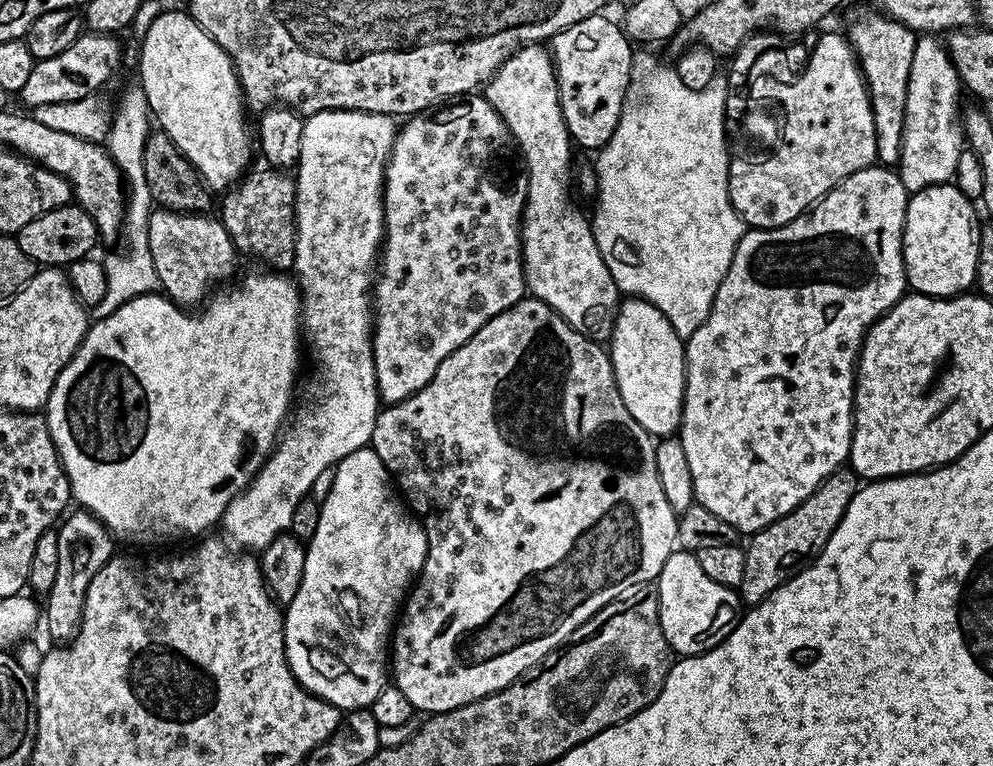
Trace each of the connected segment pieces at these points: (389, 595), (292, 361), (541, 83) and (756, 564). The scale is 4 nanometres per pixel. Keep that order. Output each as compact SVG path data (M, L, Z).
M371 446L354 450L354 454L342 458L335 469L334 486L327 498L320 504L318 530L314 530L314 538L307 541L306 544L308 549L306 566L302 574L302 582L298 586L298 594L294 594L294 598L286 605L284 612L284 649L292 677L307 692L311 692L312 695L322 698L327 704L333 704L335 708L341 710L367 709L389 683L390 633L393 631L398 609L413 583L414 574L422 570L424 560L428 556L428 539L424 533L423 523L406 507L405 501L401 499L394 487L394 480L387 466L382 462L382 458L378 458L378 454Z
M276 270L260 271L264 272L252 272L241 284L233 283L228 286L233 288L220 290L225 292L217 291L199 310L189 311L192 312L189 316L181 305L155 291L134 297L89 327L78 350L58 374L46 405L46 419L50 438L60 455L68 485L72 487L72 500L80 503L77 505L81 509L98 517L119 539L121 536L132 544L152 544L155 540L176 540L187 532L204 532L211 524L219 525L224 519L226 506L230 506L230 502L256 477L256 471L272 455L282 425L294 404L292 387L296 384L300 356L302 360L302 313L300 290L295 279L288 277L287 280L284 277L287 275Z
M529 44L527 48L520 48L506 62L502 62L502 66L496 73L492 75L492 79L486 85L486 95L490 106L494 106L494 110L502 118L502 122L506 122L506 126L510 130L513 141L518 145L520 143L520 152L524 155L524 164L528 167L528 188L524 192L524 216L520 219L520 245L522 246L522 254L524 255L524 286L525 289L535 299L541 300L546 306L550 306L564 319L567 324L574 330L578 330L578 334L582 334L586 338L597 342L607 342L612 338L614 330L614 318L616 312L620 309L622 293L620 287L614 282L614 278L610 274L610 270L606 270L606 262L602 262L602 254L598 250L598 242L592 233L592 226L587 215L580 213L578 205L572 201L574 195L574 163L572 164L572 148L574 149L574 141L568 134L568 127L564 121L562 114L562 106L560 105L560 91L558 90L558 82L556 81L556 66L552 62L552 58L547 47L540 44Z
M851 470L830 474L814 494L790 510L790 514L780 516L770 526L751 533L749 540L752 541L746 544L744 554L744 577L738 589L745 605L755 606L766 600L775 588L781 588L792 576L820 557L830 534L834 534L838 522L842 522L846 506L850 506L857 487L858 477Z

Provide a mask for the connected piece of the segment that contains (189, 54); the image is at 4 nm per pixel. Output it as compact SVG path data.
M187 11L181 12L164 12L161 16L156 16L148 24L148 29L144 32L144 41L140 44L140 79L138 84L143 88L145 96L148 99L148 107L151 115L156 120L159 127L174 142L174 146L178 146L178 150L182 150L182 154L192 165L196 167L196 172L204 179L209 189L224 188L228 190L233 187L249 171L248 163L252 160L252 152L254 156L254 136L248 133L248 124L244 121L243 112L246 112L244 102L244 93L240 91L240 80L236 76L236 71L232 65L232 59L226 54L226 50L222 50L222 46L218 46L218 42L214 42L214 38L210 38L210 34L206 34L206 30L202 30L202 26L195 24L191 15Z

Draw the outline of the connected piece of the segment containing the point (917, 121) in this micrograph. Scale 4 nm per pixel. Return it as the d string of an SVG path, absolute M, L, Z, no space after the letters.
M921 35L914 46L914 59L910 62L910 82L906 86L906 118L902 126L902 150L898 165L900 181L909 194L921 192L923 188L935 184L949 183L955 177L958 158L966 150L962 107L960 108L960 75L953 66L952 59L948 57L945 45L936 40L939 39L935 35Z

